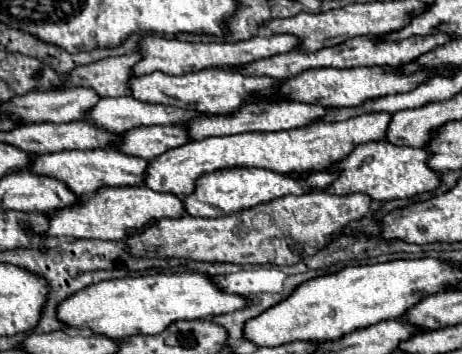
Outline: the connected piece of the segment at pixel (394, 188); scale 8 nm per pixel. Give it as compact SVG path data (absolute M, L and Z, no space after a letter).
M388 140L360 144L358 148L354 148L354 152L350 152L350 156L346 156L346 160L342 160L342 164L334 164L330 168L338 172L338 178L324 192L334 192L340 196L346 192L364 192L378 202L412 198L416 194L434 192L442 184L442 178L438 172L428 168L430 156L432 154L426 148L396 146L396 144L390 144Z

